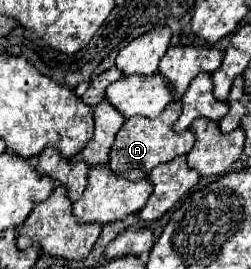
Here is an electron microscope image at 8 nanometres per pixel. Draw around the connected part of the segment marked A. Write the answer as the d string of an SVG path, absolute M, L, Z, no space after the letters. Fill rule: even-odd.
M172 101L164 109L164 113L160 113L154 119L148 119L148 117L126 119L126 123L120 127L120 131L116 135L116 141L112 143L112 151L110 151L112 171L116 171L118 175L122 175L130 181L138 181L138 179L144 179L156 165L168 163L174 157L186 155L192 149L196 135L192 129L186 129L182 133L176 133L172 129L174 121L180 117L180 111L182 111L182 101Z

